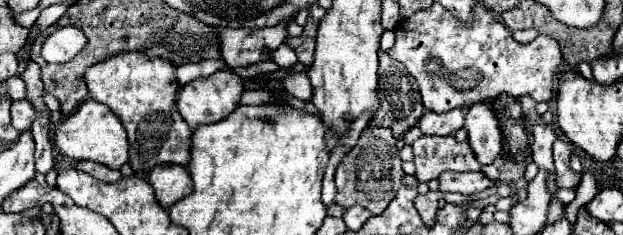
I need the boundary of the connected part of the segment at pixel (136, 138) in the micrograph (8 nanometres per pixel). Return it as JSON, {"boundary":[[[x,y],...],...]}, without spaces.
{"boundary":[[[121,52],[115,54],[113,58],[107,58],[99,64],[93,64],[85,72],[85,82],[89,88],[89,94],[109,106],[113,114],[117,114],[127,130],[129,136],[129,164],[133,172],[147,172],[157,164],[189,164],[189,148],[191,148],[191,136],[193,130],[189,124],[181,118],[177,110],[177,92],[179,92],[179,82],[175,76],[175,66],[169,64],[167,60],[161,58],[145,58],[145,54],[139,52]]]}

